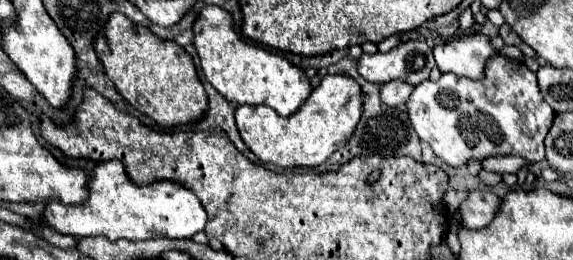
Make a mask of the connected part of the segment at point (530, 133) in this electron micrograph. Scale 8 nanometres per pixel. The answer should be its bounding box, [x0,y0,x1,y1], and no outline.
[408,55,554,167]

